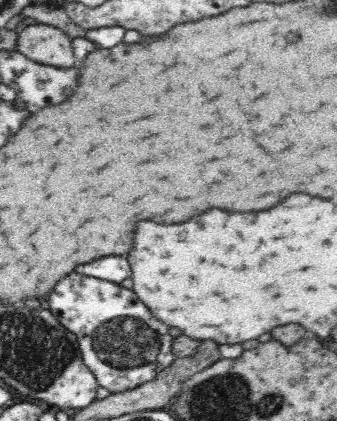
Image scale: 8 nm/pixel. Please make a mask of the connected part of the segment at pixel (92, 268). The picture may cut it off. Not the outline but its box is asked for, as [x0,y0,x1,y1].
[75,255,131,283]

